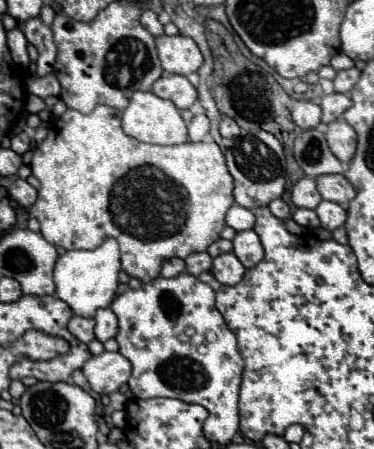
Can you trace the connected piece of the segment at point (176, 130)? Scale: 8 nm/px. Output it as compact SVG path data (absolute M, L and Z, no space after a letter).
M135 91L131 95L129 105L123 111L123 131L129 137L135 137L143 143L155 143L155 145L179 145L189 139L187 123L181 119L179 109L171 101L161 99L151 91Z

